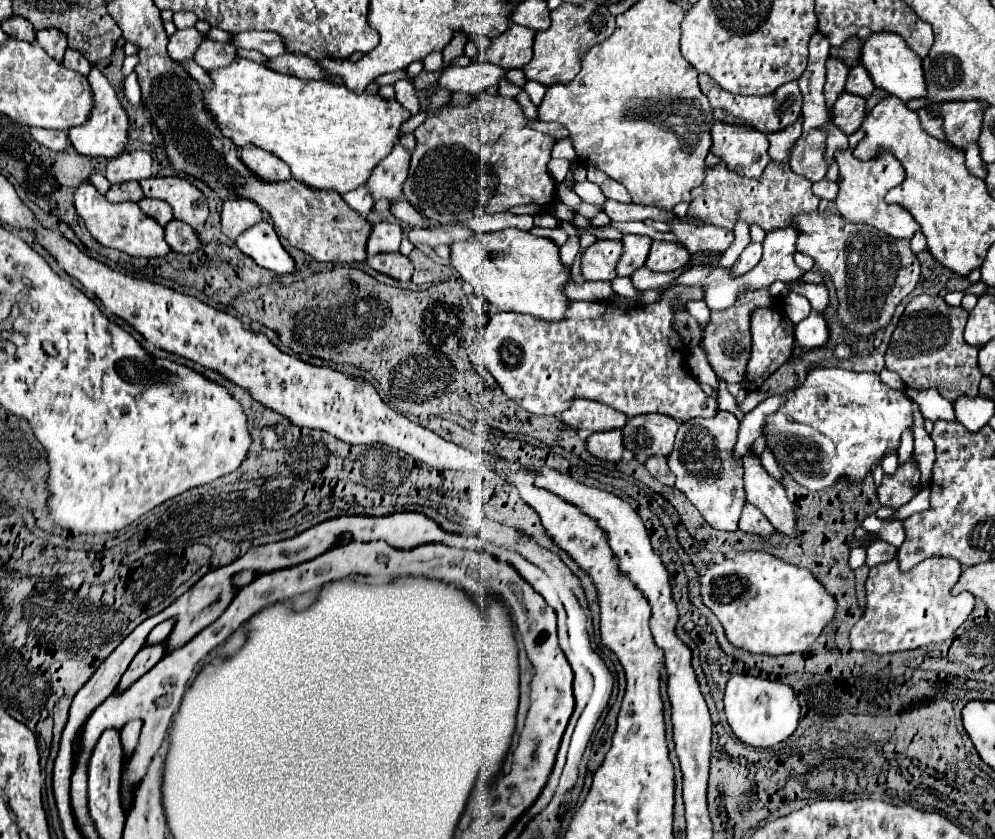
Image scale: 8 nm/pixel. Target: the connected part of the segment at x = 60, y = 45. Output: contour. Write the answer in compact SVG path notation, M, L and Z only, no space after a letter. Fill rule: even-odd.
M45 28L37 32L37 42L41 44L41 48L55 60L63 60L65 48L67 48L67 36L55 28Z

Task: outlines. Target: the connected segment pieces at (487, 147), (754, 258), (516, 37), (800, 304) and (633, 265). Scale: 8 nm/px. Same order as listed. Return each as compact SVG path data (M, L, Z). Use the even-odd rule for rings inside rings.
M437 90L431 96L431 106L427 110L429 118L415 130L417 148L413 150L409 178L403 186L405 198L423 216L439 224L447 224L453 220L469 220L485 212L505 212L517 204L533 204L539 210L549 212L557 202L555 180L547 172L555 138L531 130L525 124L525 114L515 98L503 98L499 94L481 94L473 104L453 108L445 108L447 102L449 94Z
M751 242L743 252L741 252L741 256L739 256L739 260L733 264L733 274L745 274L747 270L751 270L753 266L757 266L759 264L759 260L761 260L761 244L755 244L755 242Z
M511 24L509 30L493 38L489 50L479 52L479 56L505 70L523 68L527 60L531 60L531 54L533 54L533 36L535 32L531 32L529 28Z
M789 294L785 300L783 300L783 310L787 312L787 316L797 324L801 322L803 318L809 316L811 312L811 304L807 298L799 296L799 294Z
M623 236L623 254L617 264L617 274L619 276L631 276L635 270L639 270L651 248L651 238L649 236Z

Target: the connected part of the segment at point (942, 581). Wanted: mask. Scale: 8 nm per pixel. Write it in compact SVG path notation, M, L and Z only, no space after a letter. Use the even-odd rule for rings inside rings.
M927 558L909 572L901 572L897 560L877 564L867 578L867 608L861 620L851 628L851 646L875 654L913 650L931 642L947 640L973 610L971 592L951 594L961 576L961 564L951 558Z

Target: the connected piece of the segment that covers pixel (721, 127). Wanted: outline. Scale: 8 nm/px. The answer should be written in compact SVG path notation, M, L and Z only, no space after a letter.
M715 122L711 128L711 140L711 152L719 156L729 170L741 176L759 178L771 162L767 154L767 134L755 130L753 126Z

